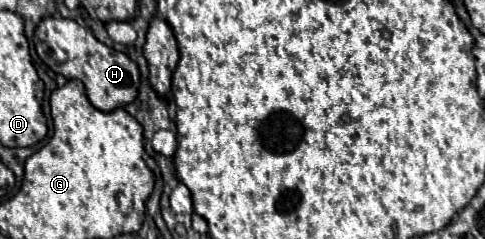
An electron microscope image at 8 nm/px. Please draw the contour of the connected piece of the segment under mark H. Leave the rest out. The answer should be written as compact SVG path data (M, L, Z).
M43 17L37 23L33 43L39 59L49 69L65 75L67 79L79 79L85 85L85 93L93 103L93 107L109 113L113 109L125 107L137 97L137 87L139 87L137 65L125 53L119 53L107 47L105 43L97 41L89 29L81 27L73 19Z

